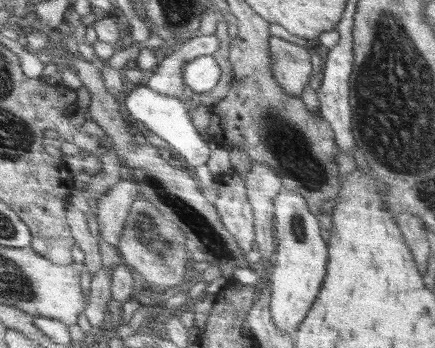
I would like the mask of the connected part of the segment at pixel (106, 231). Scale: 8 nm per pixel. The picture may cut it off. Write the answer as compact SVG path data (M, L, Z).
M125 174L105 195L97 200L97 221L100 237L118 249L119 237L132 203L138 199L138 189Z

